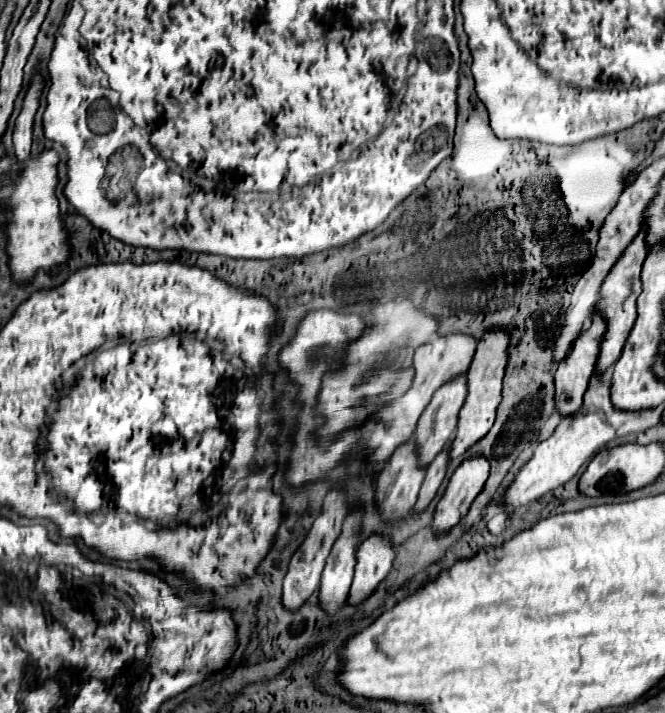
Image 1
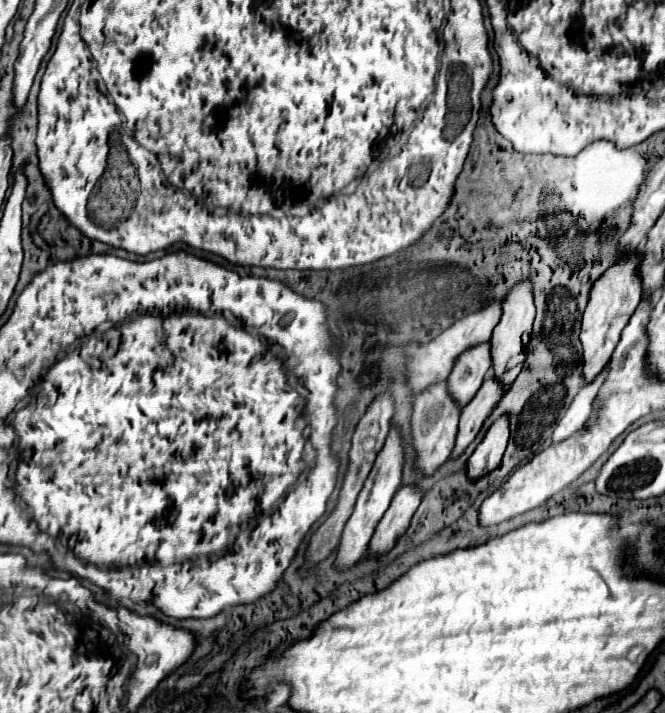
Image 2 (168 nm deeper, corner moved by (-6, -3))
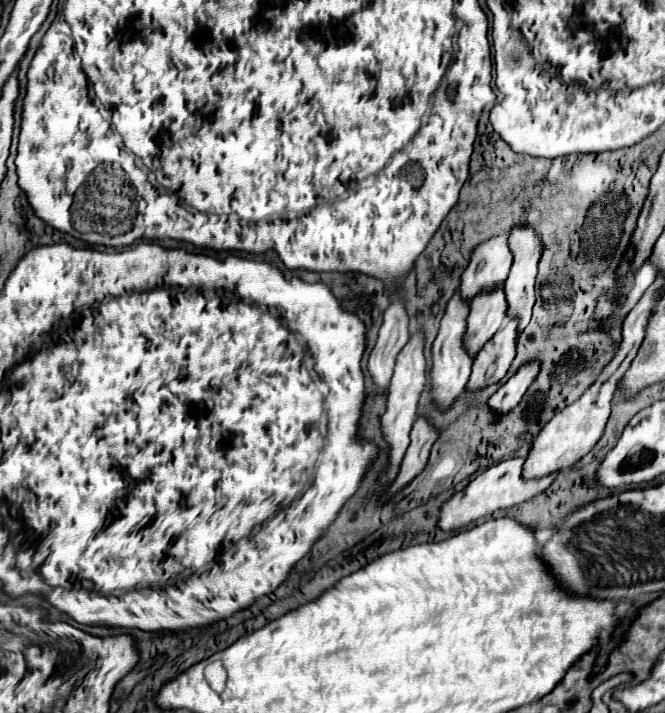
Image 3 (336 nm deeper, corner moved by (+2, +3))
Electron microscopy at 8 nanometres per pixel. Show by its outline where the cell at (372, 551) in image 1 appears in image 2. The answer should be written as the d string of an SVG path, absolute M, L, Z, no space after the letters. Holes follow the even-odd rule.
M401 486L385 516L381 518L379 526L375 528L375 534L369 544L369 554L385 554L393 548L397 538L407 530L411 516L415 514L419 502L423 498L423 492L419 486Z

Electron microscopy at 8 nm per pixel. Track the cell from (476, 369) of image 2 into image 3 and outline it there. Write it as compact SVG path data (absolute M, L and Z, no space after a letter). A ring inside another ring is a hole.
M503 288L497 292L479 294L471 302L471 312L467 316L467 326L463 334L465 350L471 358L477 356L477 350L495 336L495 332L507 322L505 318L505 296Z

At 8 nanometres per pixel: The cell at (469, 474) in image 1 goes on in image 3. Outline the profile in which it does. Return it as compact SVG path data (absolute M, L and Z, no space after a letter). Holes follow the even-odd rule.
M529 362L529 364L521 366L521 370L517 370L517 374L511 376L511 378L489 398L489 408L491 408L491 412L497 414L497 416L505 416L509 410L513 410L513 408L521 402L525 390L527 390L529 384L533 382L533 378L537 376L537 370L539 370L537 362Z

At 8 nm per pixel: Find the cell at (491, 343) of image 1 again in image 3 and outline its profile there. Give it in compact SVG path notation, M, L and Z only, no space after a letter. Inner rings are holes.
M515 226L509 236L509 248L513 252L513 266L509 272L509 278L505 280L505 300L507 300L507 318L517 320L517 334L525 330L531 318L531 308L535 302L535 276L537 276L537 262L541 256L541 242L533 228L529 226Z

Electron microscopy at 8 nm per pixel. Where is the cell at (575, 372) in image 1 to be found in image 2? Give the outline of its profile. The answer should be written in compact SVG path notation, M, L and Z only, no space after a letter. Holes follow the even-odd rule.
M637 250L629 260L621 260L621 264L611 266L595 284L589 296L589 304L583 314L583 326L581 326L581 344L583 344L583 360L585 370L583 376L587 382L591 382L601 368L609 362L609 356L613 354L613 348L617 346L617 340L621 336L621 328L629 322L629 316L633 316L637 304L641 302L643 288L641 288L641 276L639 266L643 260L643 252Z

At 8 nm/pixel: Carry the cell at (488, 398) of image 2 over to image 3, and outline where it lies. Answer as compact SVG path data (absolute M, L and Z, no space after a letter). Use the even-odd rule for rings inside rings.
M507 322L475 356L473 372L465 386L467 392L479 392L491 384L497 384L509 370L515 358L517 332L513 322Z

